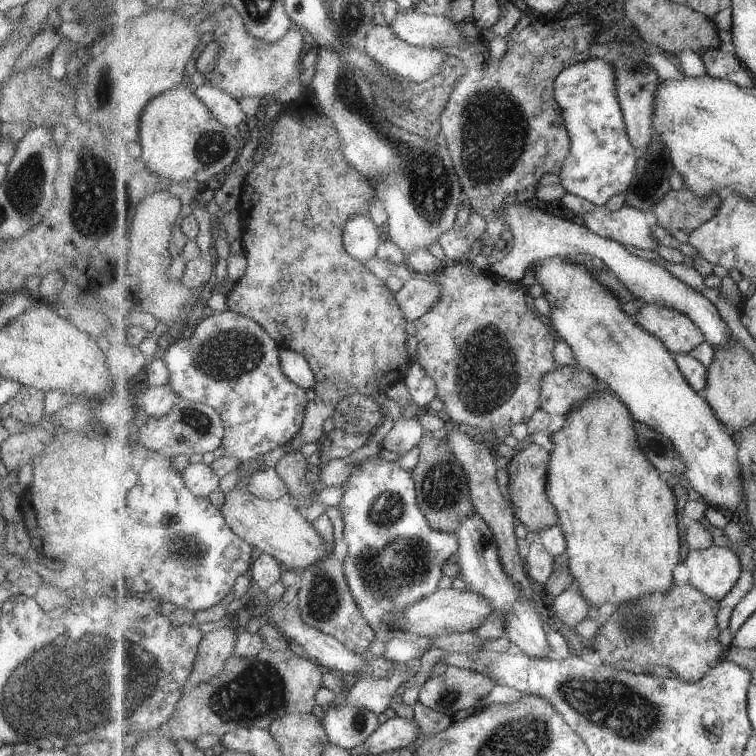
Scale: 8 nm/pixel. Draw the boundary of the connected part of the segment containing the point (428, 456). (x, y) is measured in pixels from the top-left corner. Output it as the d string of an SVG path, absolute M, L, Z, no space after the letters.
M447 429L439 430L439 432L426 432L418 445L420 459L412 470L412 474L416 480L417 500L432 528L439 532L457 534L461 520L465 520L467 516L473 516L477 510L470 496L469 476L451 450L450 434L450 430Z

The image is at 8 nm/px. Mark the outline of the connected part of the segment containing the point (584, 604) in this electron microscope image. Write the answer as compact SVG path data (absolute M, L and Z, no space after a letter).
M576 583L555 597L552 610L548 615L550 618L560 619L563 624L572 629L575 628L576 624L588 618L589 607L587 598L581 596L581 590Z

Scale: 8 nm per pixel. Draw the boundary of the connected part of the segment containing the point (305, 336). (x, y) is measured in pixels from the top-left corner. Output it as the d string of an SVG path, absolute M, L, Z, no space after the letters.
M311 93L303 96L301 100L293 102L293 104L284 106L283 112L278 118L277 124L274 126L274 135L272 136L270 144L265 148L263 159L257 162L253 170L249 172L247 178L244 178L241 186L240 201L237 208L240 210L242 219L242 240L245 246L245 257L247 258L248 268L245 276L234 286L233 291L226 296L228 301L228 309L238 313L242 316L247 316L255 320L276 342L279 342L281 348L286 347L295 350L297 353L303 354L309 364L312 365L313 372L316 373L317 386L313 389L316 397L308 403L307 412L305 412L305 421L303 422L302 430L298 436L294 438L285 448L285 452L298 452L305 444L319 442L323 438L323 426L325 420L332 418L337 410L337 404L346 398L346 393L359 392L364 396L373 396L373 394L384 393L386 387L391 387L405 380L405 374L411 367L407 348L407 340L410 336L407 335L407 317L398 304L395 294L387 288L385 280L379 276L375 276L370 272L363 262L355 262L351 260L351 256L345 252L343 248L343 230L345 224L349 221L351 216L357 212L366 213L366 206L371 202L372 193L375 191L373 182L363 176L363 173L357 168L354 168L345 158L341 152L341 136L339 130L335 126L335 122L323 114L319 106L315 105Z

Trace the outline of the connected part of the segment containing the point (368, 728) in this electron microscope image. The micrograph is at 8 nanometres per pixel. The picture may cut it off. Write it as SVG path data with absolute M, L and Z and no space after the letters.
M340 697L328 707L320 709L319 714L330 743L347 750L363 744L381 727L375 712L349 704L346 697Z

